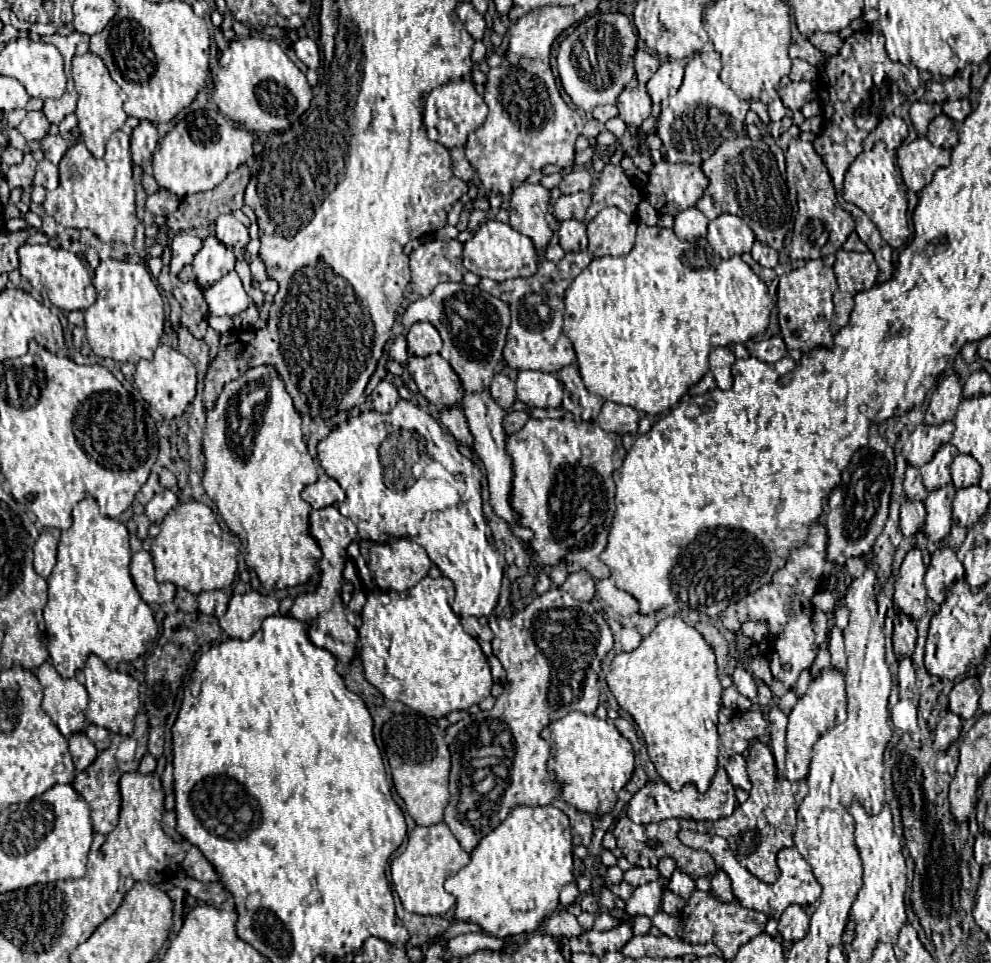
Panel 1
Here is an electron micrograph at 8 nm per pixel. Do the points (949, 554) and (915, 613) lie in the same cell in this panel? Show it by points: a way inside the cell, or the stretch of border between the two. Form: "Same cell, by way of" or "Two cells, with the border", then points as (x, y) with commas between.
Two cells, with the border (928, 561), (927, 571), (925, 574), (925, 586), (927, 589), (927, 594), (930, 603)

